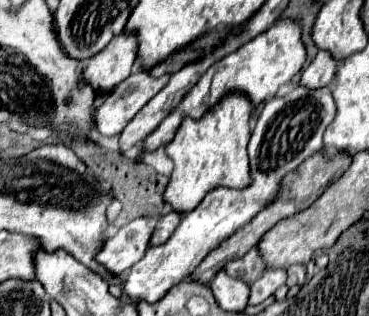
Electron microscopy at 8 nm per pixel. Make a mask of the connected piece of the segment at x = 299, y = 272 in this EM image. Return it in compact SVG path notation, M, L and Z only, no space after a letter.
M305 265L289 267L289 269L287 269L287 275L289 275L289 279L287 279L287 285L289 285L289 287L293 287L293 285L303 285L303 281L305 281Z

